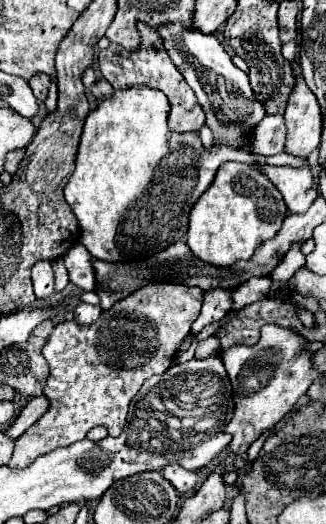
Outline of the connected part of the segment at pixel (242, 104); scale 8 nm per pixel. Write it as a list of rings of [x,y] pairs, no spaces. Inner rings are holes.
[[[162,24],[162,28],[156,28],[156,32],[162,38],[162,46],[166,48],[170,60],[174,62],[174,66],[178,66],[180,74],[198,96],[206,112],[206,124],[214,132],[216,142],[240,148],[240,144],[244,144],[242,134],[246,134],[256,122],[266,116],[264,104],[252,96],[248,74],[234,66],[214,34],[202,34],[192,28],[182,28],[182,24]],[[240,94],[250,96],[244,98]]]

